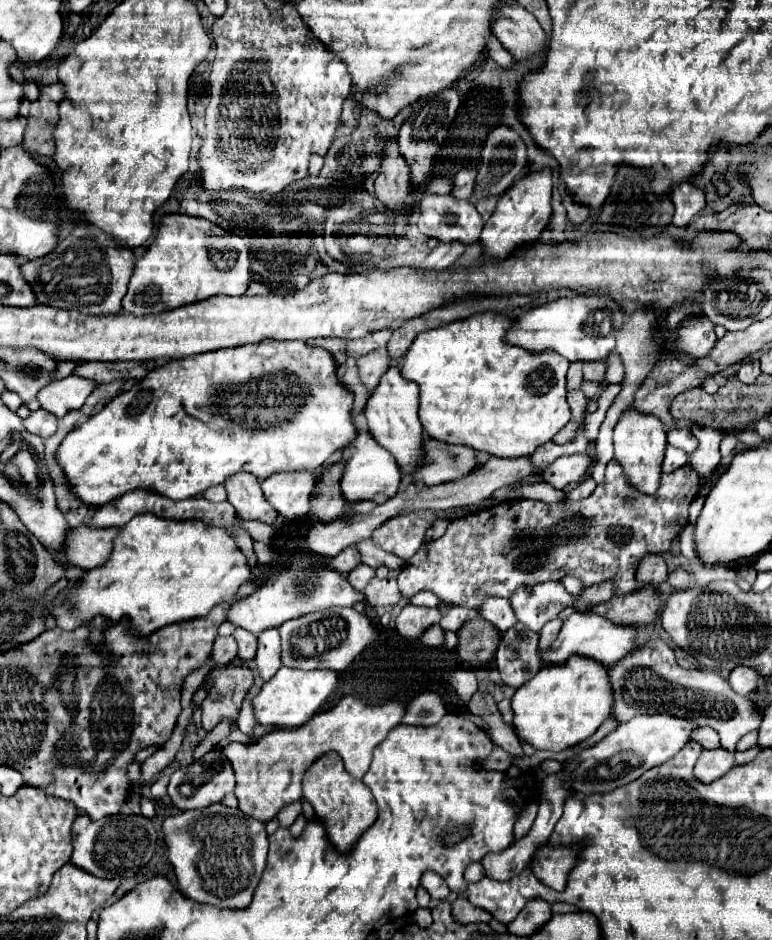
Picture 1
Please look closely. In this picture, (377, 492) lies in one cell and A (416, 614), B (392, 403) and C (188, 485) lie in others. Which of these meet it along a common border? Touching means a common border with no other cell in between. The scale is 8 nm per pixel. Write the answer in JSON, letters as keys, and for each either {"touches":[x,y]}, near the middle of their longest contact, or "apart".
{"A":"apart","B":{"touches":[385,449]},"C":{"touches":[353,441]}}

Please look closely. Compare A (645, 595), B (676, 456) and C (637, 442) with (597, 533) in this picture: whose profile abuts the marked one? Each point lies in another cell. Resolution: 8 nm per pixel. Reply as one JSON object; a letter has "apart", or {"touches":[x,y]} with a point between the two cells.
{"A":{"touches":[625,594]},"B":{"touches":[674,470]},"C":{"touches":[632,486]}}

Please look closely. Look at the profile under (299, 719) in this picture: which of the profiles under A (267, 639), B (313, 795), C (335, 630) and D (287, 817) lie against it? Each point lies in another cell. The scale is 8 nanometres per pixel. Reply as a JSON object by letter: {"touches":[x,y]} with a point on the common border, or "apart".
{"A":{"touches":[274,674]},"B":"apart","C":{"touches":[311,669]},"D":"apart"}

